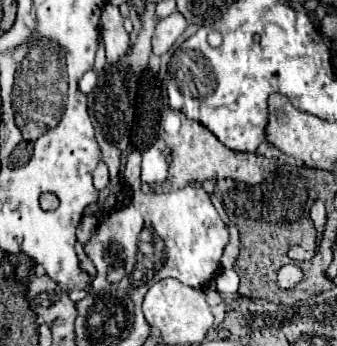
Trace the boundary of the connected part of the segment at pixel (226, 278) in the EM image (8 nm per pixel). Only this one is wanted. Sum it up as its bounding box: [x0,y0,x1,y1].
[216,269,238,295]

